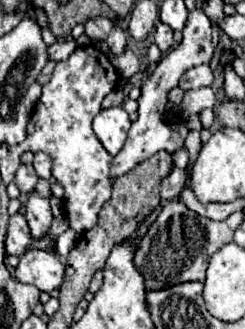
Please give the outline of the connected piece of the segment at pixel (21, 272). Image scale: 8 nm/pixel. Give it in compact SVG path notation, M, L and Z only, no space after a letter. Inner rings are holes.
M26 251L22 257L20 257L20 263L16 267L16 279L20 283L26 283L26 285L34 285L36 289L40 291L54 291L62 285L62 277L64 277L64 265L58 261L58 255L54 253L48 253L48 251Z

